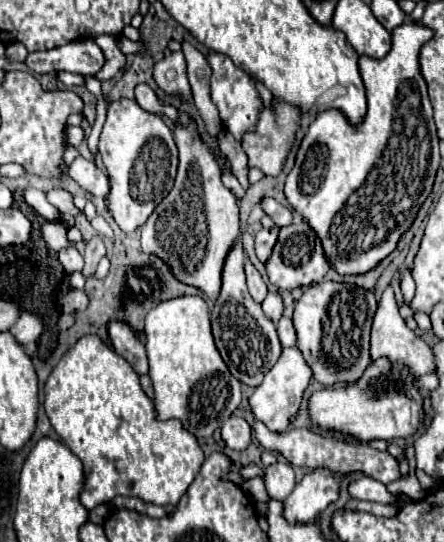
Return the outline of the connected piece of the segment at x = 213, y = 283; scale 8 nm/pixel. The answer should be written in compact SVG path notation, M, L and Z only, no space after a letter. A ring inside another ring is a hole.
M182 111L180 121L184 127L176 127L174 131L174 141L180 153L174 187L144 223L142 249L144 253L160 257L172 273L176 273L180 283L198 287L210 301L216 301L220 295L224 257L228 257L228 249L232 249L232 245L240 239L240 211L234 195L220 181L222 171L214 155ZM180 271L184 271L186 277L180 277Z

